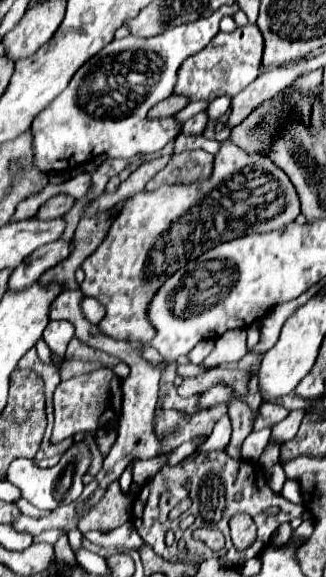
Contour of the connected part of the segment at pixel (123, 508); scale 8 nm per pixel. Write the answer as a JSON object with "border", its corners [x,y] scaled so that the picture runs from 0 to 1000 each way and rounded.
{"border":[[[340,835],[322,849],[322,860],[273,880],[273,887],[242,898],[236,915],[248,922],[316,919],[316,915],[365,915],[402,898],[402,863],[371,856],[365,835]]]}

